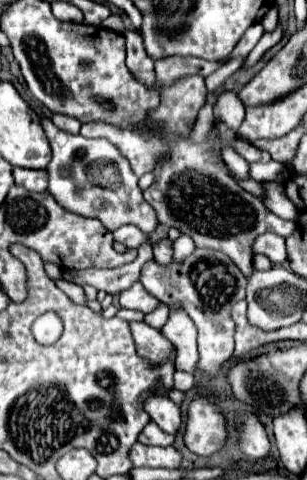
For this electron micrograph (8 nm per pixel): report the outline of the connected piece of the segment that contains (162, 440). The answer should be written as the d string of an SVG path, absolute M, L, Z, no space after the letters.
M149 421L143 431L139 433L137 437L139 443L143 445L159 445L159 447L167 447L167 445L173 445L173 437L169 433L163 433L163 429L159 429L153 421Z

